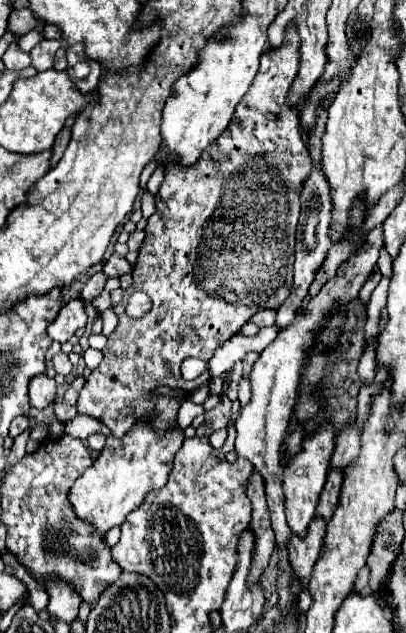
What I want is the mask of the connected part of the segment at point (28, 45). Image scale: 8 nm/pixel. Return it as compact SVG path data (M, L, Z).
M36 27L36 29L32 29L30 33L26 33L26 35L22 35L18 41L22 41L20 45L22 45L22 51L30 51L38 41L42 41L42 29L40 27Z

